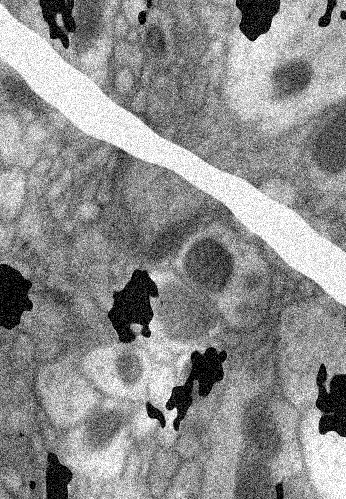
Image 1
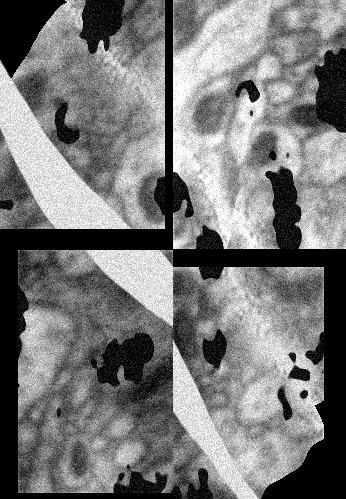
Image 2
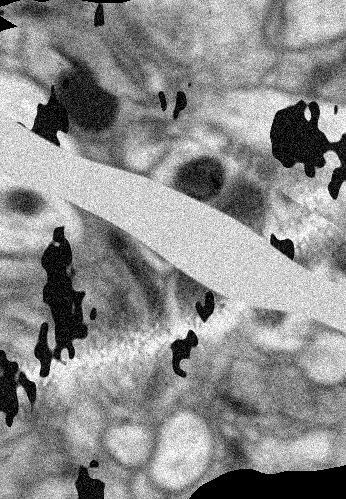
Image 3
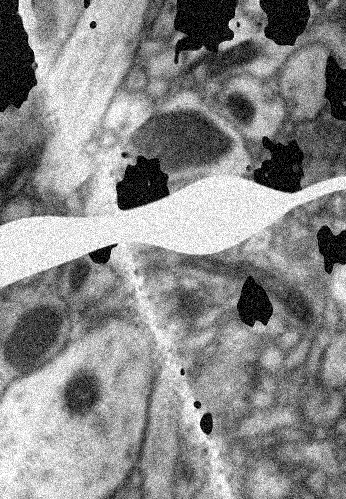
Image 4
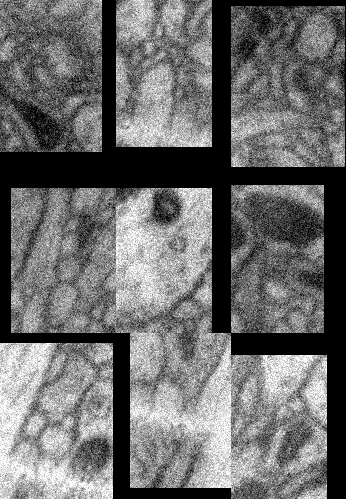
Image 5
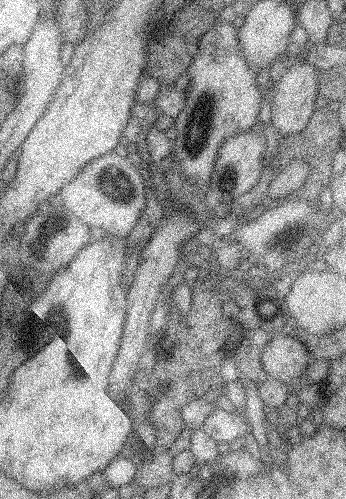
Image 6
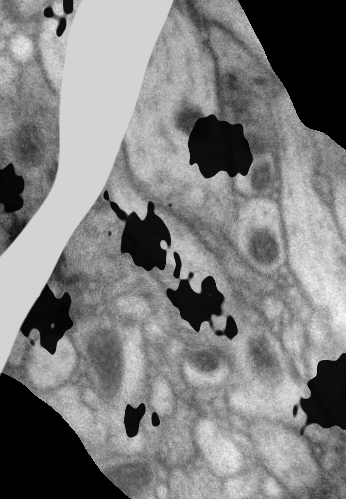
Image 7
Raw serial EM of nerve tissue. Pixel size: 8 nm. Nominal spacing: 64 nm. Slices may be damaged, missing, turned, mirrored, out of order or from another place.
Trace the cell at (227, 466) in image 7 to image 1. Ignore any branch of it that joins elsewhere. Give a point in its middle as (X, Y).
(66, 396)

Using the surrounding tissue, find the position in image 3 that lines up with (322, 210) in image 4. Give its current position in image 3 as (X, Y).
(238, 406)

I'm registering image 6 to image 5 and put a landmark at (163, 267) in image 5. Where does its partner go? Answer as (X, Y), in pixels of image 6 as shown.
(78, 441)

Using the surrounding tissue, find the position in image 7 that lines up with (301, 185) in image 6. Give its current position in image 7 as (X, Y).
(149, 400)

